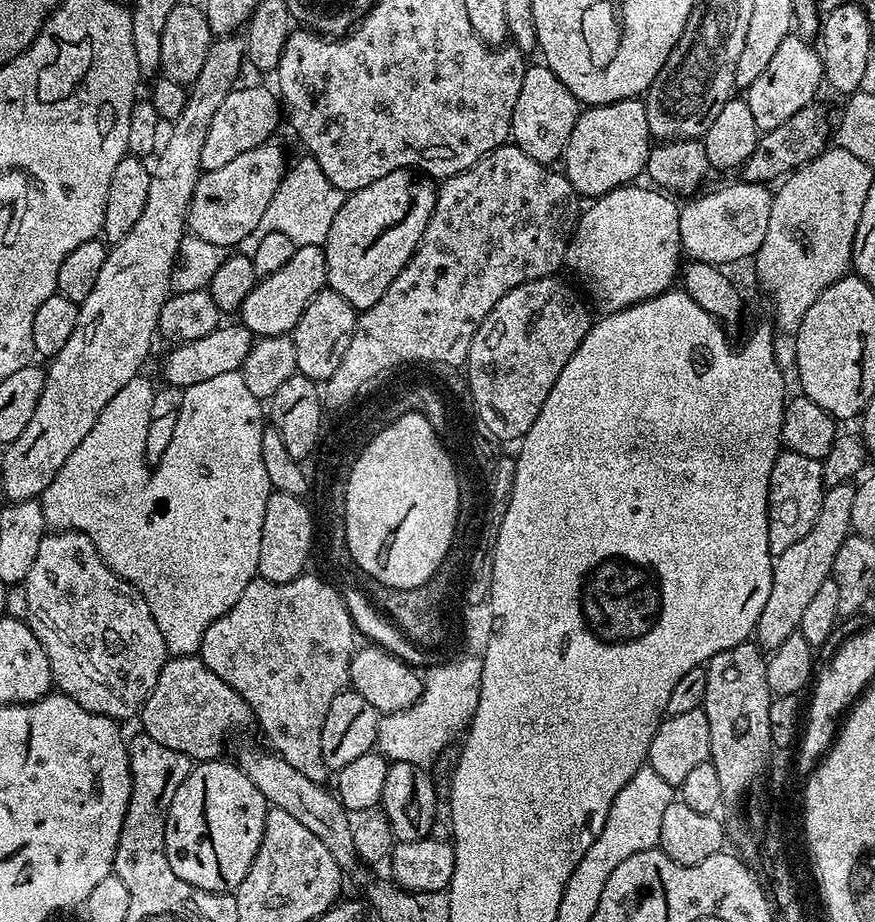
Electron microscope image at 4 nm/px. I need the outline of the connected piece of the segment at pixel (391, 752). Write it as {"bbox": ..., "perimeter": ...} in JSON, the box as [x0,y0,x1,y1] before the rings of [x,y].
{"bbox":[376,661,482,765],"perimeter":[[[465,661],[456,665],[443,662],[435,665],[429,672],[432,673],[423,677],[424,689],[414,706],[380,717],[376,748],[387,756],[389,761],[401,760],[431,765],[431,760],[438,759],[440,751],[472,723],[482,682],[482,669],[477,668],[476,661]]]}

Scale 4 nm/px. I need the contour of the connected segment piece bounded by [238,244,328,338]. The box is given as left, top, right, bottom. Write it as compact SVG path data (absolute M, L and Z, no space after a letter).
M301 244L294 258L290 258L282 270L274 270L274 274L257 279L254 290L250 290L250 294L246 294L246 302L242 302L238 313L239 323L245 324L256 338L287 336L294 326L298 326L298 318L302 318L302 310L310 306L310 298L322 291L327 283L328 267L323 247Z

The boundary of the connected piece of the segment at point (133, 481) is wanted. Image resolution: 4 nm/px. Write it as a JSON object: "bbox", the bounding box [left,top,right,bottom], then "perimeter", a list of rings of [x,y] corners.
{"bbox":[38,372,274,656],"perimeter":[[[240,372],[218,374],[205,382],[198,382],[194,386],[183,389],[180,400],[180,408],[176,412],[176,425],[174,426],[174,438],[170,438],[170,446],[166,446],[166,454],[151,469],[146,465],[146,430],[150,426],[154,415],[156,400],[148,400],[148,388],[153,384],[149,377],[139,374],[133,377],[128,385],[118,390],[114,398],[110,398],[105,409],[98,416],[96,425],[86,434],[86,438],[73,451],[65,464],[57,472],[57,476],[46,486],[38,497],[44,511],[44,522],[52,530],[71,530],[81,532],[90,537],[98,554],[108,563],[108,568],[114,570],[127,584],[133,584],[146,598],[154,618],[158,622],[158,630],[162,630],[162,638],[166,642],[169,653],[172,656],[195,656],[200,651],[202,634],[220,616],[229,612],[230,607],[238,602],[242,591],[250,581],[257,577],[258,550],[262,546],[262,518],[266,515],[266,498],[274,491],[270,478],[266,474],[266,465],[262,462],[262,434],[266,427],[266,412],[262,409],[262,401],[250,394],[245,379]]]}

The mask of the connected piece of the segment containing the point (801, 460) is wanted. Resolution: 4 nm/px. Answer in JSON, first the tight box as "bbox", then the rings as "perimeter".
{"bbox":[768,450,825,557],"perimeter":[[[787,450],[776,457],[768,487],[768,549],[773,557],[810,534],[810,526],[814,526],[814,518],[818,518],[818,510],[822,506],[825,487],[821,461]]]}

